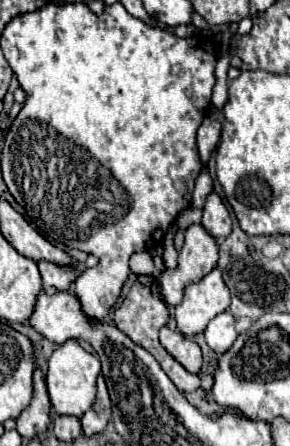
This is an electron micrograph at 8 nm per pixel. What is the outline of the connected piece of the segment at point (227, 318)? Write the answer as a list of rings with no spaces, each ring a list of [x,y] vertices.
[[[225,311],[209,321],[209,325],[205,329],[205,341],[211,347],[211,351],[221,355],[233,345],[235,339],[237,339],[235,317],[229,311]]]

